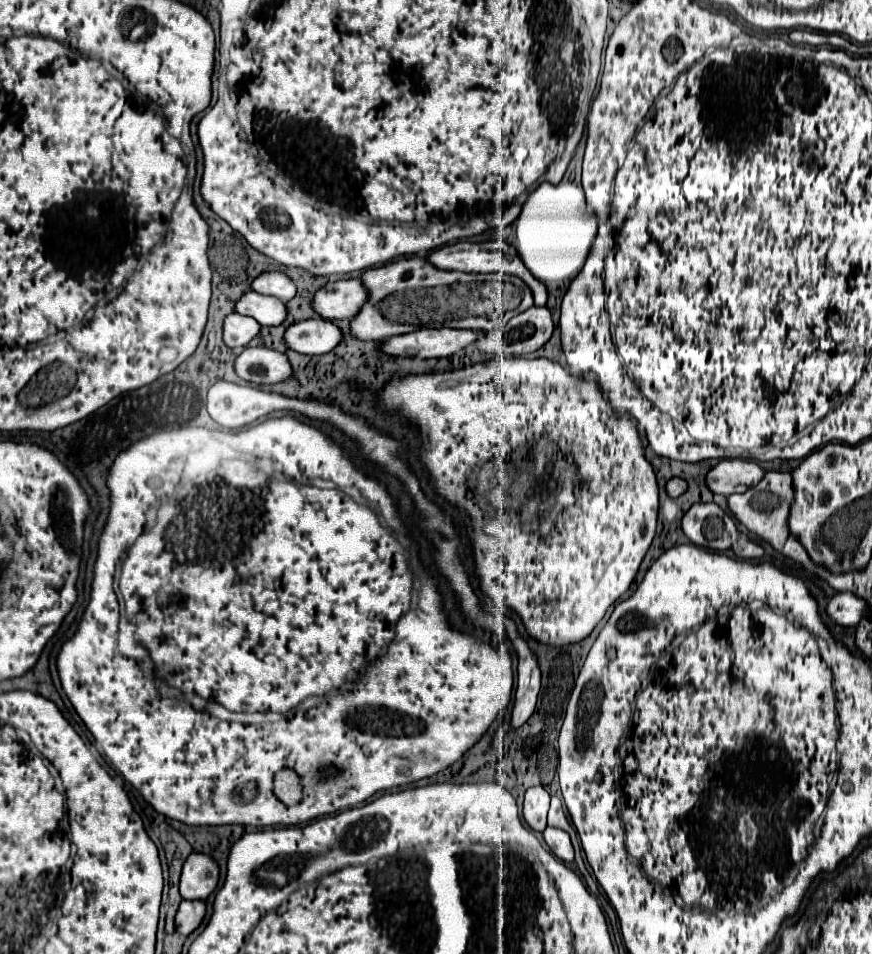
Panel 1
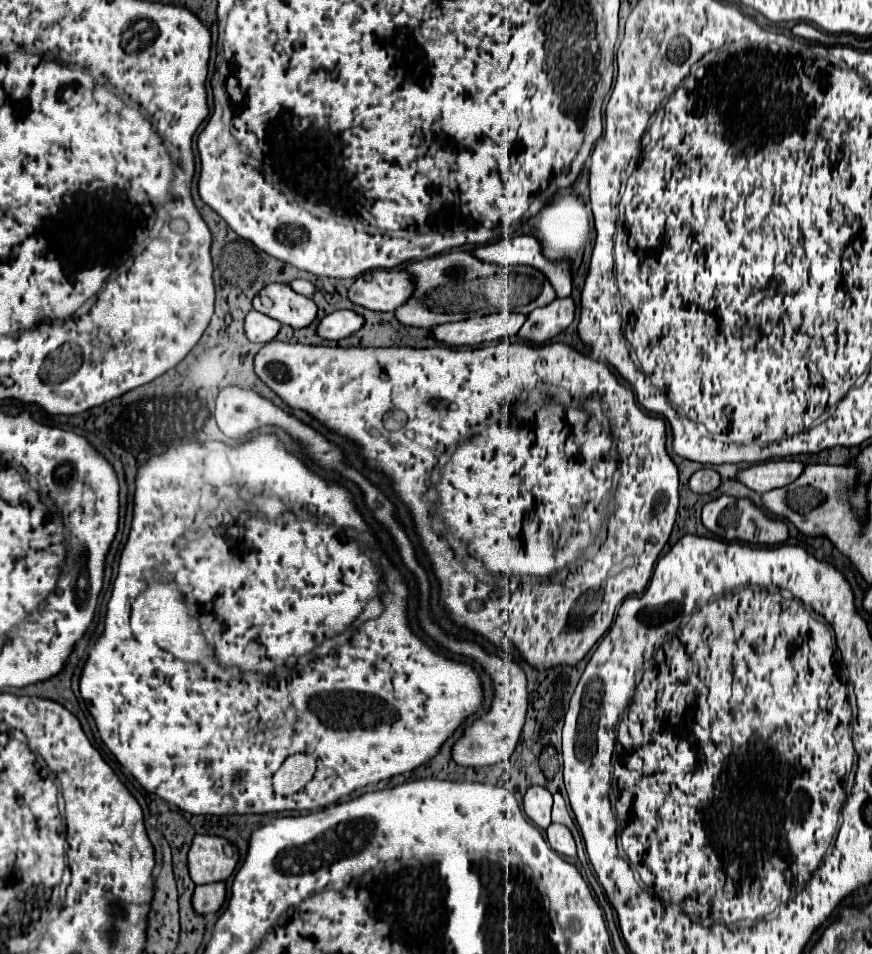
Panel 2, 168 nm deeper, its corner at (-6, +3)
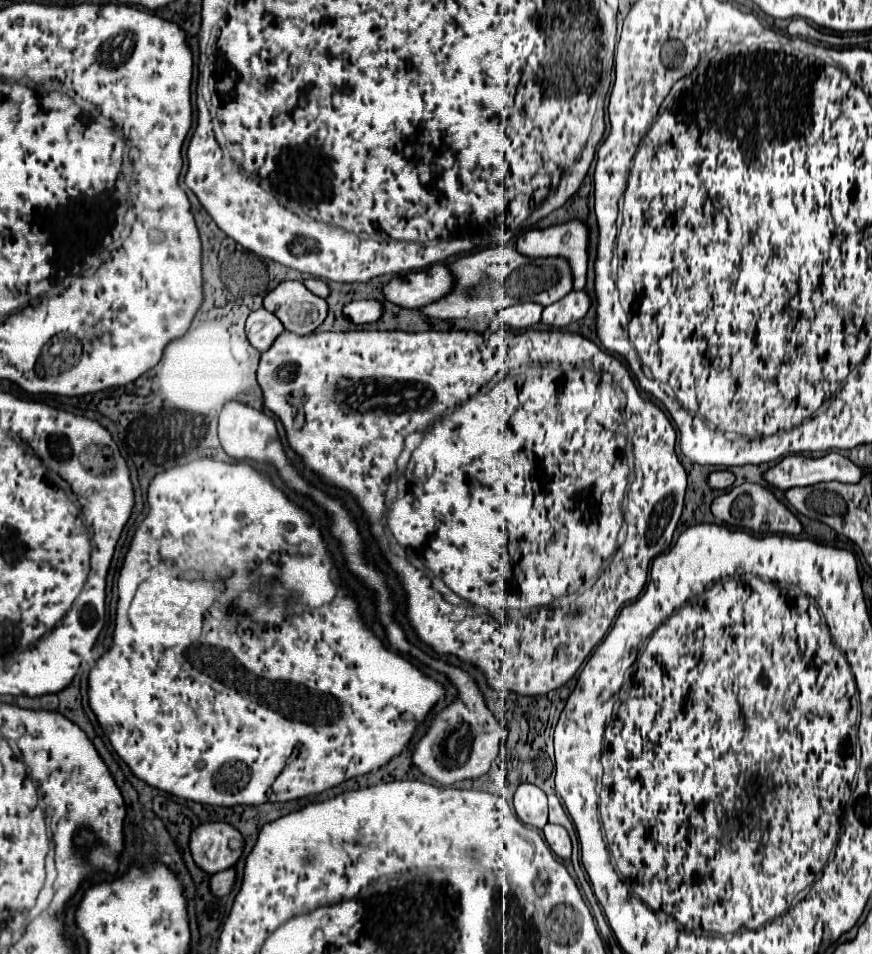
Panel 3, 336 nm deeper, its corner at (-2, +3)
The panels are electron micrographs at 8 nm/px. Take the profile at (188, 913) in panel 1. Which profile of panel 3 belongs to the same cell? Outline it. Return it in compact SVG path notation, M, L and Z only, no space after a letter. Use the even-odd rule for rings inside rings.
M229 868L229 870L223 870L223 872L217 872L211 876L209 880L209 888L211 888L211 894L213 896L227 896L231 892L235 884L235 870Z

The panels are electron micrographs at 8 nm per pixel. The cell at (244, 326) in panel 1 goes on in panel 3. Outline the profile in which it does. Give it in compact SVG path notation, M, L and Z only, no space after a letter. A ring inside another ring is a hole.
M263 308L251 312L247 318L247 326L245 326L247 340L259 352L265 352L281 332L283 332L283 324L279 322L279 318Z

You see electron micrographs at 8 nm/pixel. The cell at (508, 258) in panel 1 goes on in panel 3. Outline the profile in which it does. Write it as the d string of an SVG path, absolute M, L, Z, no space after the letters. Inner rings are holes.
M571 220L543 230L527 230L521 238L517 238L515 248L523 252L523 256L531 258L565 256L567 264L571 264L573 290L585 288L587 226L583 222Z

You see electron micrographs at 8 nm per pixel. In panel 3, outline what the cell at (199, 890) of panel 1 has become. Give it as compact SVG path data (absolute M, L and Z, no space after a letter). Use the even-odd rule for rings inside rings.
M225 822L201 824L191 832L193 862L207 874L233 868L243 852L243 836Z

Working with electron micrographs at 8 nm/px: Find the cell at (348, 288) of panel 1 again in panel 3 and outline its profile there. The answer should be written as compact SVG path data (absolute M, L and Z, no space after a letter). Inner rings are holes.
M433 264L429 268L407 272L389 280L381 286L383 300L393 302L401 308L421 308L439 300L451 288L451 274L443 264Z

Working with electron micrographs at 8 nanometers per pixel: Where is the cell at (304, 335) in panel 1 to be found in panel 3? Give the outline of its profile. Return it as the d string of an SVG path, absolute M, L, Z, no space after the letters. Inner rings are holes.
M361 300L361 302L349 302L343 306L343 314L353 324L367 324L377 322L381 316L381 304L375 300Z

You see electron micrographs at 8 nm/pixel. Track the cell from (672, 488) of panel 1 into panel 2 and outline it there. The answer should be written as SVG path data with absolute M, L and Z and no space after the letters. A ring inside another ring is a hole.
M703 468L703 470L695 472L689 480L691 490L697 494L709 494L709 492L717 490L719 484L721 484L721 476L711 468Z

